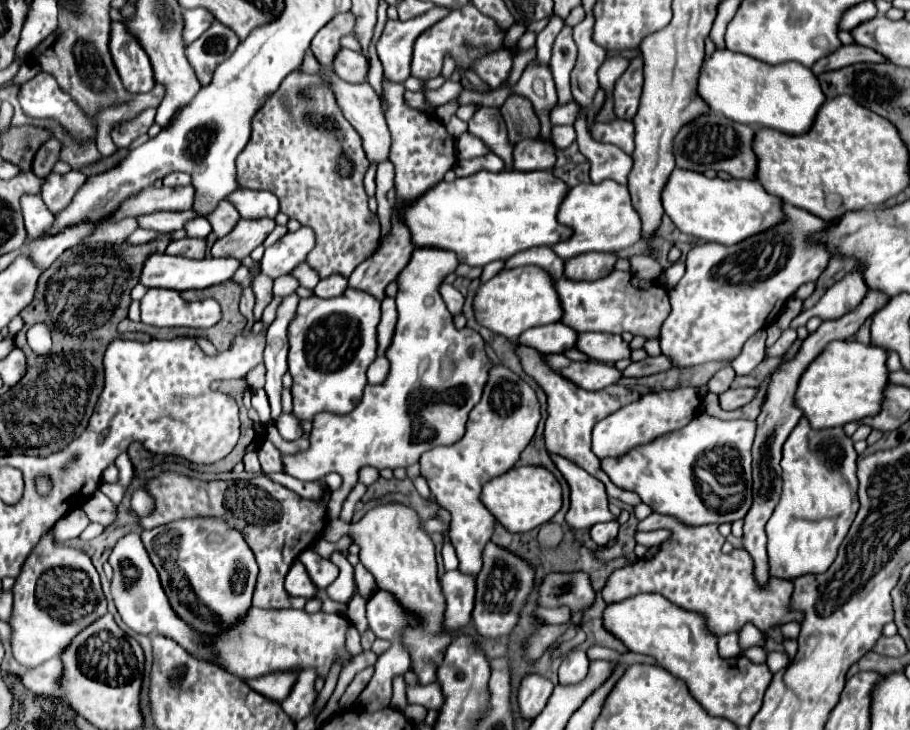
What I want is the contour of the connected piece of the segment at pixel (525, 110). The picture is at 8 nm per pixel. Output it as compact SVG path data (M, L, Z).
M519 94L510 95L500 108L508 128L508 142L516 144L540 134L540 120L534 114L532 102Z

